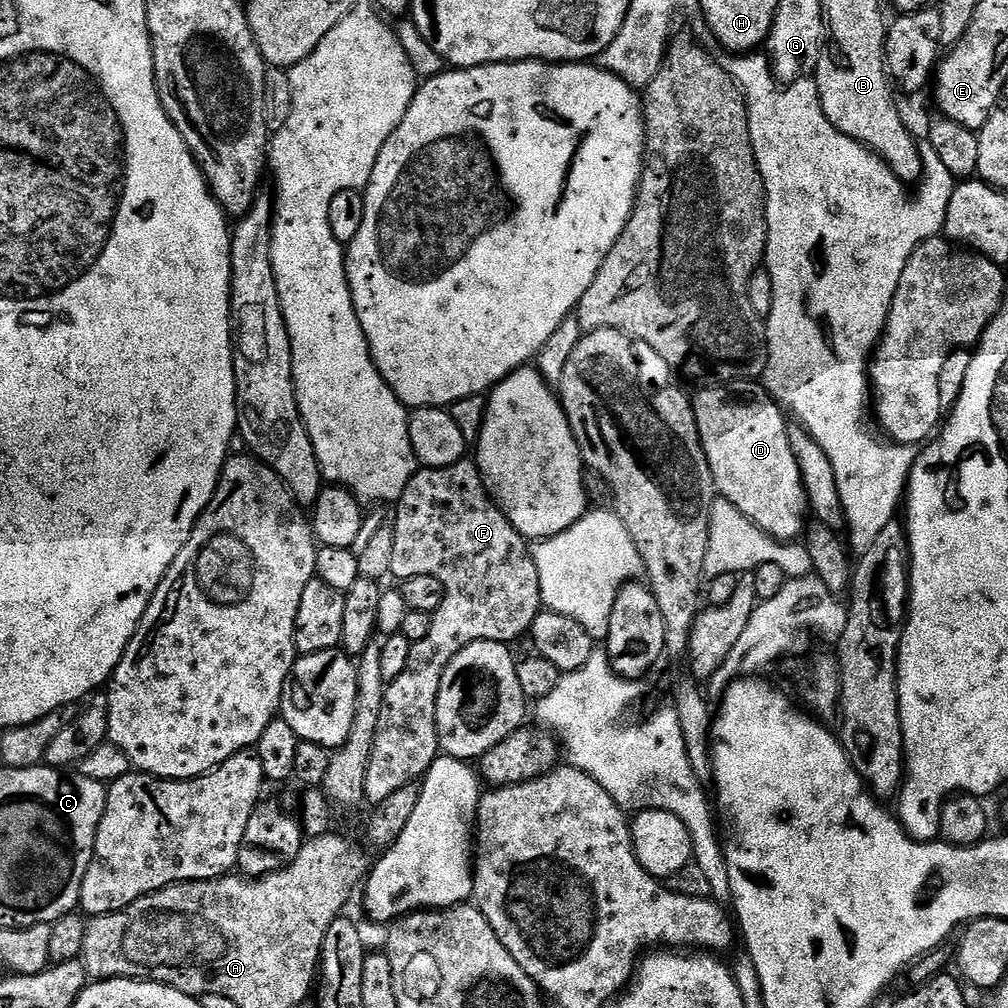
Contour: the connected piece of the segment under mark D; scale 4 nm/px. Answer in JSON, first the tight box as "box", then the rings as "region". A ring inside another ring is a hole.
{"box":[692,380,809,541],"region":[[[733,380],[731,384],[701,388],[704,389],[692,400],[692,409],[698,422],[702,450],[710,462],[717,493],[734,506],[738,506],[738,510],[742,510],[742,514],[746,514],[750,522],[757,524],[761,530],[776,540],[799,541],[806,528],[804,512],[806,516],[809,506],[798,462],[794,462],[794,450],[790,450],[788,437],[790,424],[784,409],[772,399],[768,389],[760,382]]]}

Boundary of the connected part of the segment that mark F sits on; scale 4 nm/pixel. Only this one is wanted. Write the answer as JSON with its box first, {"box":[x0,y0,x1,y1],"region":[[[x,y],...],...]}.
{"box":[364,458,542,806],"region":[[[463,458],[445,468],[421,467],[410,478],[394,508],[396,524],[392,528],[394,562],[391,575],[403,582],[414,578],[414,574],[431,574],[442,582],[442,586],[446,586],[446,598],[442,598],[442,606],[432,613],[430,634],[426,634],[422,642],[412,645],[406,670],[402,670],[398,678],[387,681],[382,714],[378,718],[378,734],[374,738],[374,750],[366,770],[364,799],[372,806],[386,802],[386,798],[402,790],[402,786],[415,784],[427,776],[432,763],[441,755],[436,707],[442,674],[452,659],[466,650],[466,646],[479,640],[511,645],[512,640],[519,636],[527,637],[532,631],[534,618],[542,610],[538,566],[532,557],[529,541],[514,530],[499,503],[489,497],[475,459]]]}

